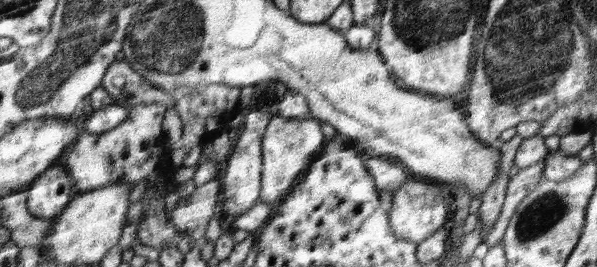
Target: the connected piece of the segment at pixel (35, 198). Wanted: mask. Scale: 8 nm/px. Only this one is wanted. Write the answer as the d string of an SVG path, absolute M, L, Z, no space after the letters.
M63 165L48 168L27 190L28 210L37 218L55 218L69 204L69 192L71 180L63 170Z

